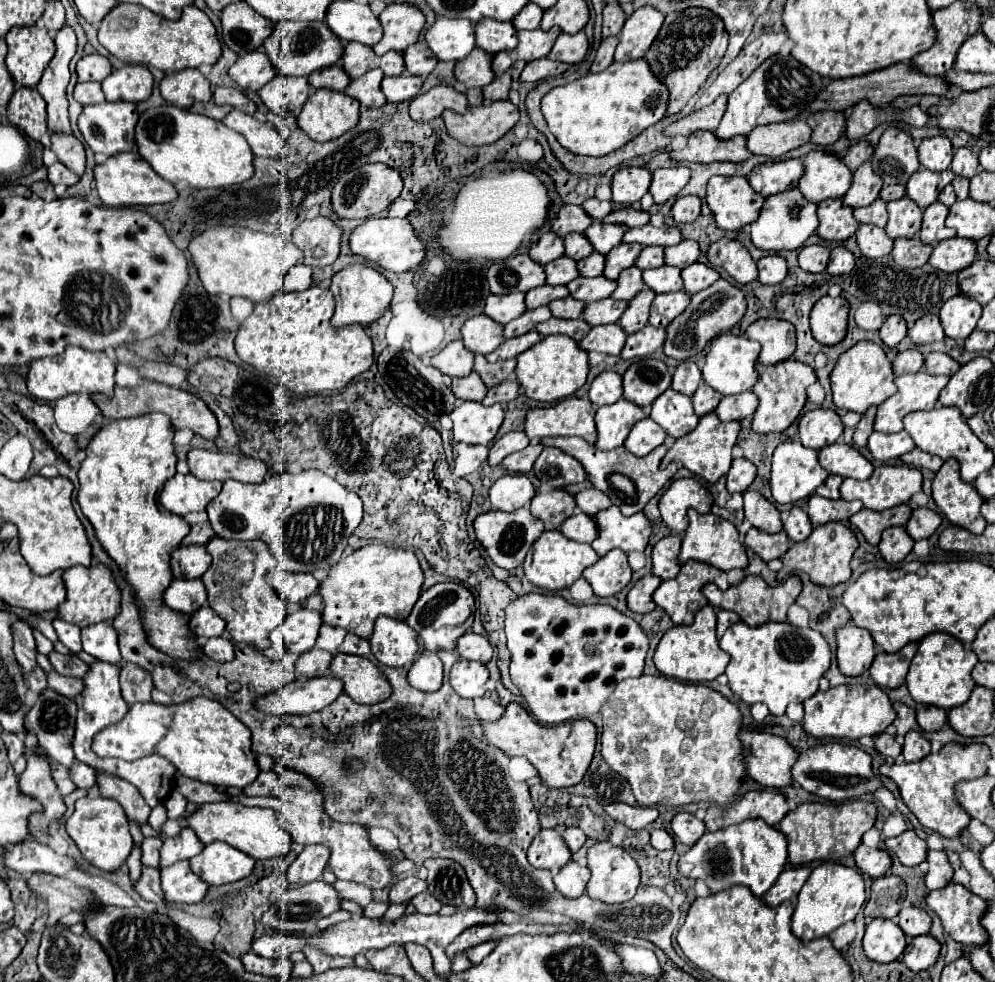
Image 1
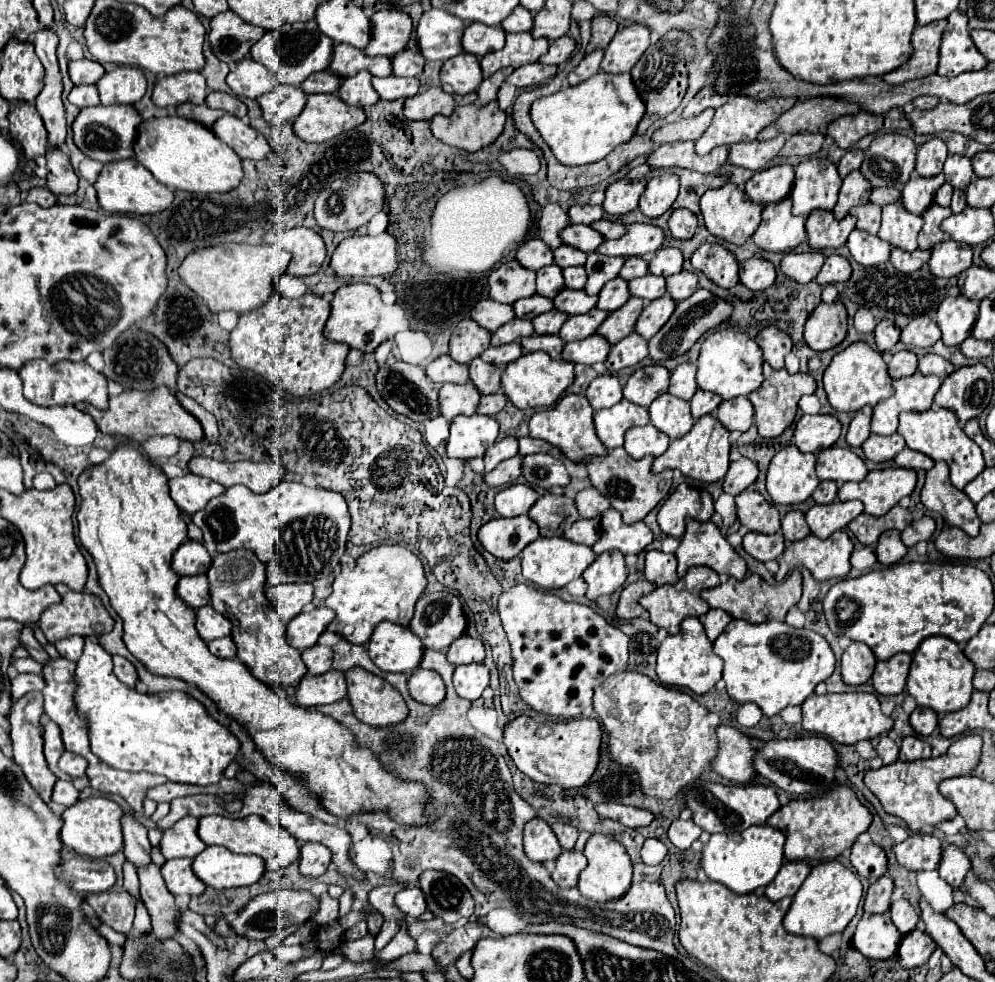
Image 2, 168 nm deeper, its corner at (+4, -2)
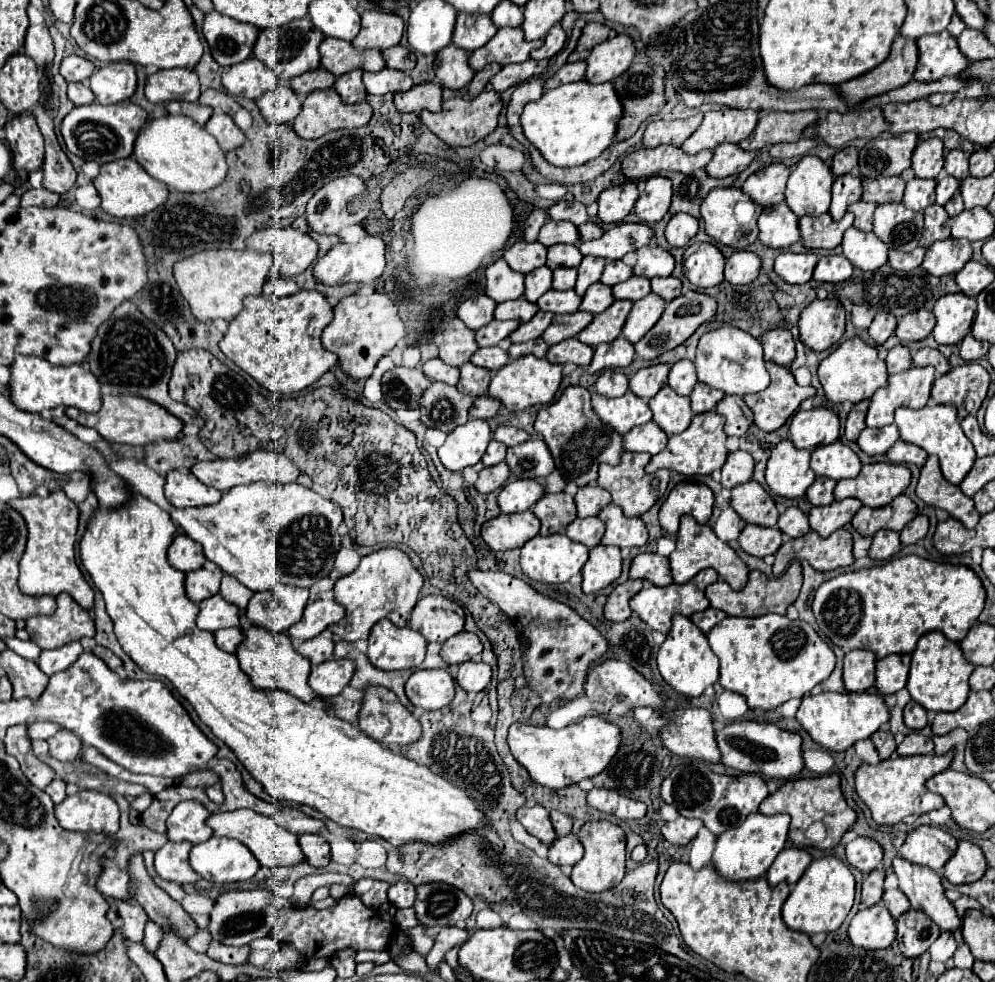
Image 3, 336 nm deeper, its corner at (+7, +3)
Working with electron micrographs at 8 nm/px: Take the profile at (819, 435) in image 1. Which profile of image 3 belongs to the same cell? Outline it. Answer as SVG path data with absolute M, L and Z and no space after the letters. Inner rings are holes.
M827 407L809 411L799 409L789 425L789 437L797 449L813 451L819 445L829 445L839 437L839 417Z

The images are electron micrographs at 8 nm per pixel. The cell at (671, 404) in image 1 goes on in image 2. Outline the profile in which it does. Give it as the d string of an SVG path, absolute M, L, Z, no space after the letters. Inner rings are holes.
M668 392L662 394L656 402L652 402L648 410L650 410L650 422L660 432L668 434L672 440L684 436L694 424L694 418L690 414L690 404Z

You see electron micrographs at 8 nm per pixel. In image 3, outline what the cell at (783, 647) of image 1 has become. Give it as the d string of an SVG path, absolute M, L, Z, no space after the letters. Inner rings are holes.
M763 615L755 619L745 617L727 617L717 623L709 633L707 641L713 653L719 657L719 683L723 689L735 691L745 697L749 709L775 709L789 699L805 697L815 685L823 683L835 669L835 655L829 645L815 633L815 629L805 621L791 621L785 615Z

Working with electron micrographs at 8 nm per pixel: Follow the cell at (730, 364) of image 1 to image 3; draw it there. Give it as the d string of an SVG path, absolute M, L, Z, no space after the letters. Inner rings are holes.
M727 325L705 333L697 345L695 367L701 383L713 389L721 389L727 395L743 397L747 393L759 393L769 387L769 373L765 369L761 343L737 327Z

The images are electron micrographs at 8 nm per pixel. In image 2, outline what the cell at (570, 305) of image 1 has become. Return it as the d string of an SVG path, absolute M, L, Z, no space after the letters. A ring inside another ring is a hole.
M550 310L550 312L544 312L540 316L536 316L532 320L534 324L534 332L536 334L558 334L562 324L566 322L566 314L560 312L560 310Z

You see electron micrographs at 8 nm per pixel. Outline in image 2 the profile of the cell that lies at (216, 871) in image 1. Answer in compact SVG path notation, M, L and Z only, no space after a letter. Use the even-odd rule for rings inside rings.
M208 846L202 854L198 854L196 858L194 858L194 864L192 864L192 870L194 870L194 874L206 884L206 886L212 886L212 888L218 888L218 890L222 890L222 888L234 888L234 886L250 886L250 884L254 884L260 876L262 876L262 872L266 871L277 871L277 870L266 870L266 862L262 862L258 856L246 856L246 854L234 854L234 852L230 852L230 850L226 850L224 846Z

